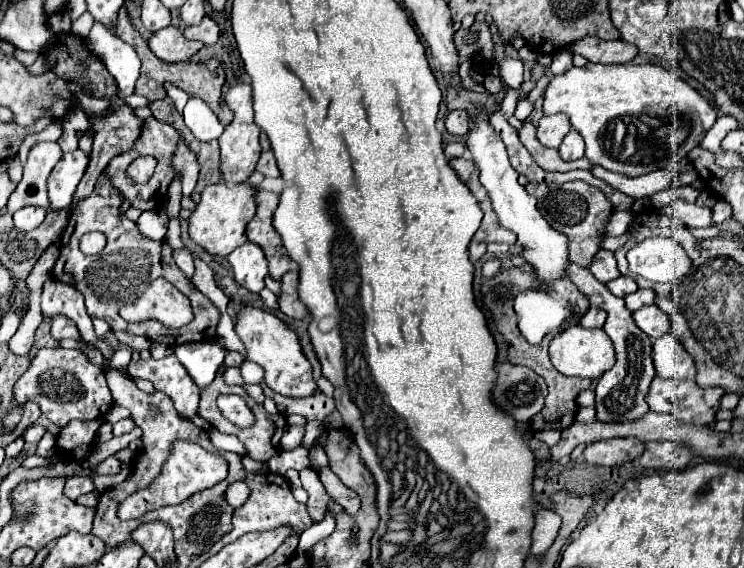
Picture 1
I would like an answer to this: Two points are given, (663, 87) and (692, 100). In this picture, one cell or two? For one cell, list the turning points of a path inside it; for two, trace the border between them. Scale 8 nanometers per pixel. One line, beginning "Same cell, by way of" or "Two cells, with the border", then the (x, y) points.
Same cell, by way of (678, 88)

